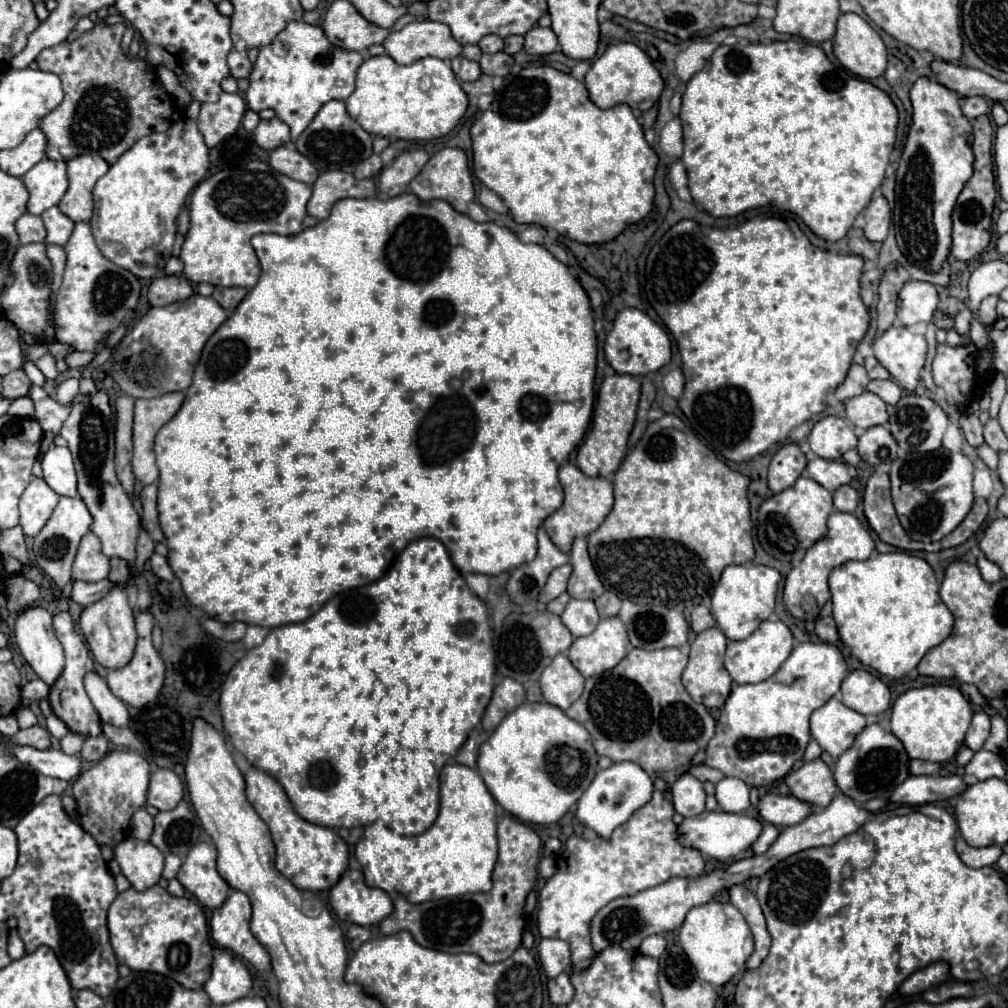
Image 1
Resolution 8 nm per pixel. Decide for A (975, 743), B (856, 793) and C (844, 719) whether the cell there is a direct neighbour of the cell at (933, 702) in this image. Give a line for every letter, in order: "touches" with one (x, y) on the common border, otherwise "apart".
A: touches (968, 727)
B: touches (901, 741)
C: apart

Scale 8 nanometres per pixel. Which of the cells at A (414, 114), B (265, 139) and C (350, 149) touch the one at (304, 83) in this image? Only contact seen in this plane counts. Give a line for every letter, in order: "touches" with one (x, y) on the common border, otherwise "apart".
A: touches (355, 80)
B: touches (287, 127)
C: touches (315, 114)

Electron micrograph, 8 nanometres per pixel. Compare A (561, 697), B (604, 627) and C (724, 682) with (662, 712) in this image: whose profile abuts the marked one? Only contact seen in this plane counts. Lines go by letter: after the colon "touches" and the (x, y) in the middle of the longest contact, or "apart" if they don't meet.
A: touches (581, 694)
B: touches (612, 667)
C: touches (688, 692)

